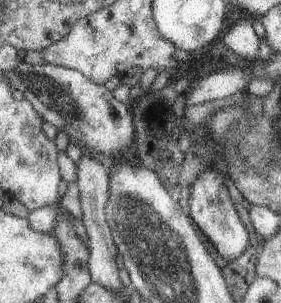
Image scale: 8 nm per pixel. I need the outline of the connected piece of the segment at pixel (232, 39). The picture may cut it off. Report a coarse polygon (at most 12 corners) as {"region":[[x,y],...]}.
{"region":[[240,17],[221,41],[245,62],[260,60],[254,20]]}

